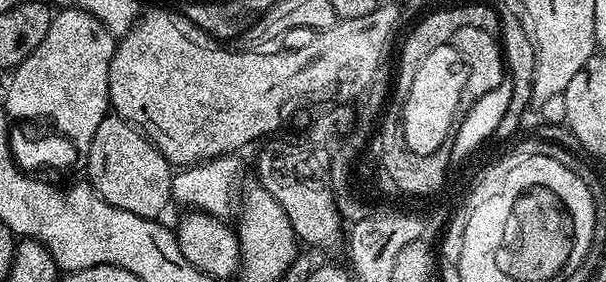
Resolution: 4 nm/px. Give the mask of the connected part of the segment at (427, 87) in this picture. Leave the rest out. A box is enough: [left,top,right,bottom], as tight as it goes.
[403,44,467,154]

